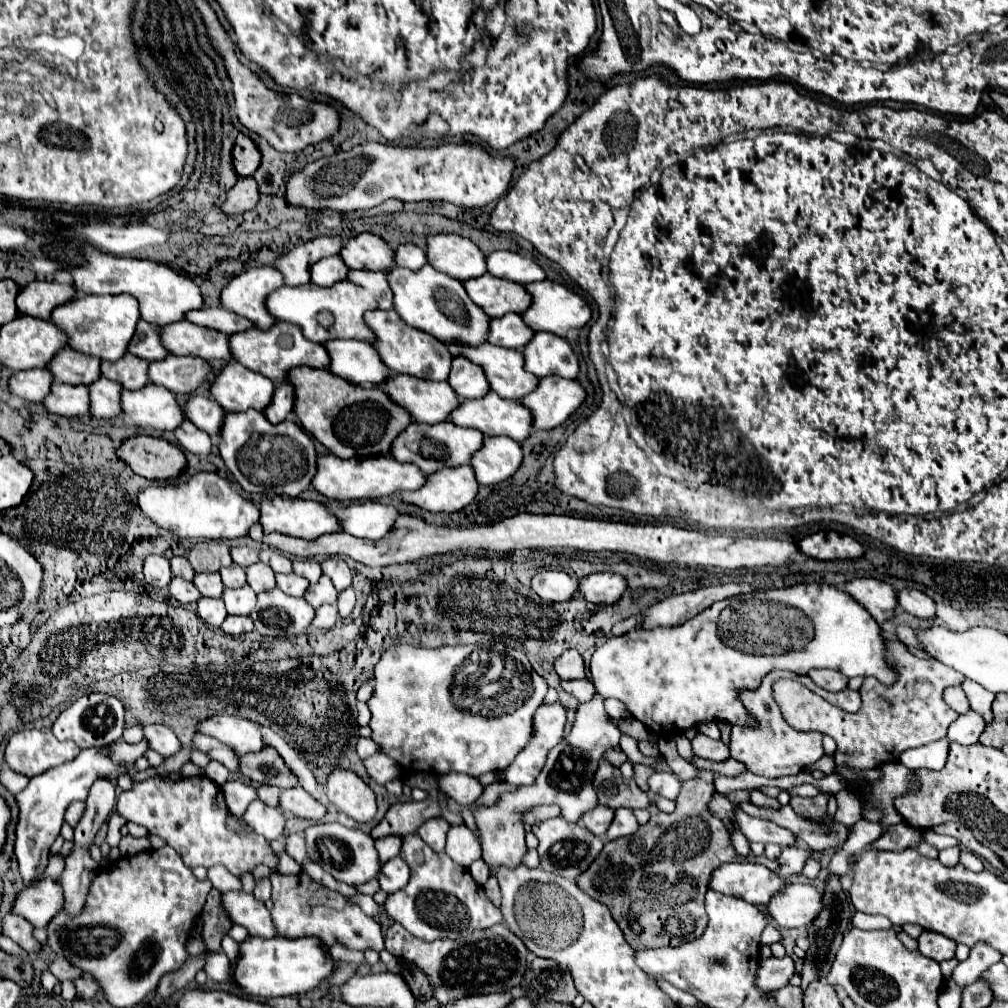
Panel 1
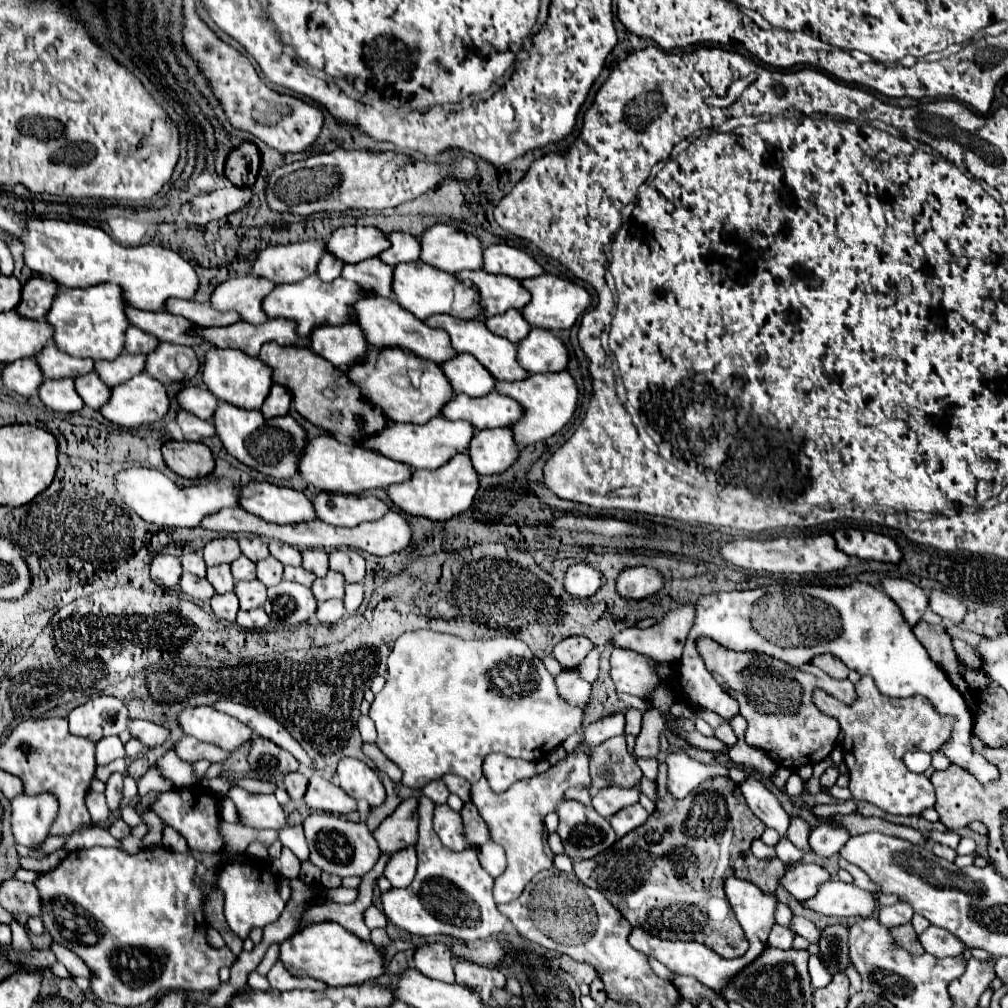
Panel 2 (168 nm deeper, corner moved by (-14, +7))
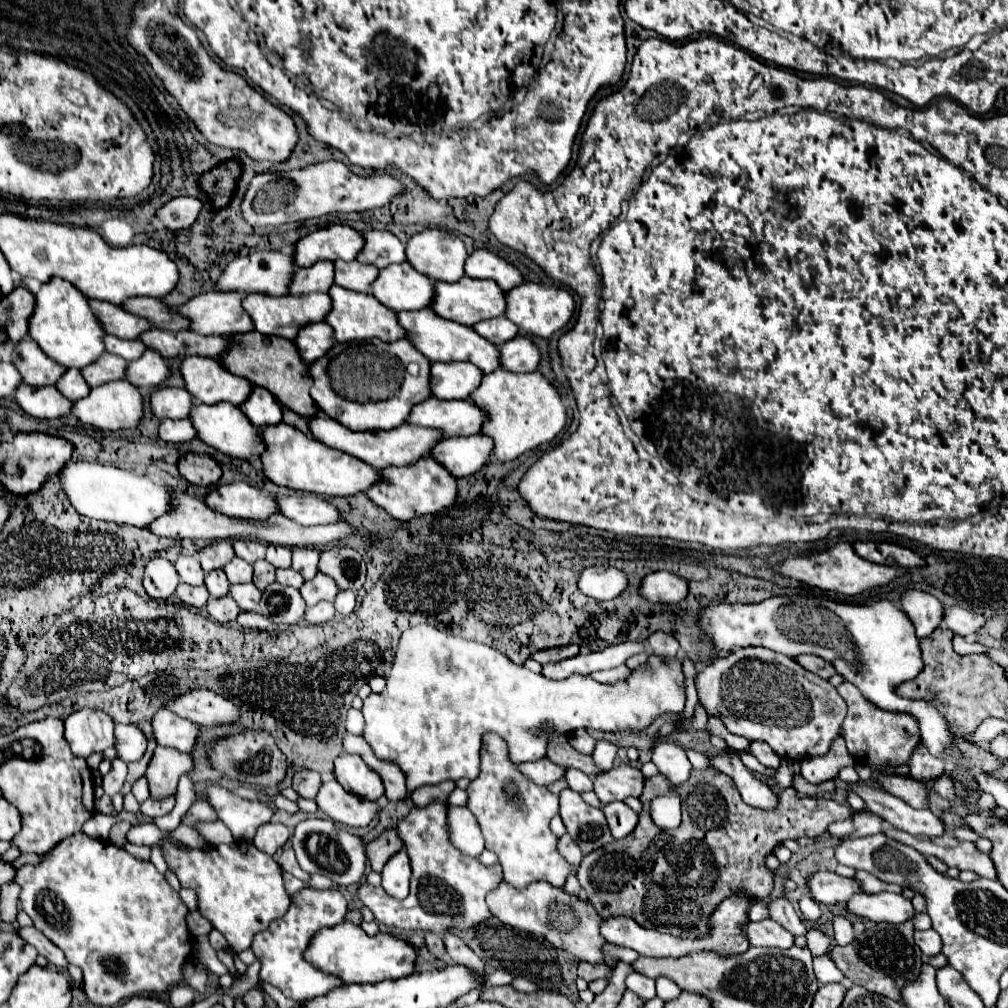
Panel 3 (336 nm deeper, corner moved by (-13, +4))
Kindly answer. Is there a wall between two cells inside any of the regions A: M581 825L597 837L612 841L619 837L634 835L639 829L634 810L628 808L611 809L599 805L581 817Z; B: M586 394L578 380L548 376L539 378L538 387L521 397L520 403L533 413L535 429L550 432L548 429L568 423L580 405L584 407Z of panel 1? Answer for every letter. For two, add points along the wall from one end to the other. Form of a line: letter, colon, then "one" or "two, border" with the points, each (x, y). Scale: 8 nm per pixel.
A: two, border (615, 810), (613, 819), (604, 833), (604, 838)
B: one

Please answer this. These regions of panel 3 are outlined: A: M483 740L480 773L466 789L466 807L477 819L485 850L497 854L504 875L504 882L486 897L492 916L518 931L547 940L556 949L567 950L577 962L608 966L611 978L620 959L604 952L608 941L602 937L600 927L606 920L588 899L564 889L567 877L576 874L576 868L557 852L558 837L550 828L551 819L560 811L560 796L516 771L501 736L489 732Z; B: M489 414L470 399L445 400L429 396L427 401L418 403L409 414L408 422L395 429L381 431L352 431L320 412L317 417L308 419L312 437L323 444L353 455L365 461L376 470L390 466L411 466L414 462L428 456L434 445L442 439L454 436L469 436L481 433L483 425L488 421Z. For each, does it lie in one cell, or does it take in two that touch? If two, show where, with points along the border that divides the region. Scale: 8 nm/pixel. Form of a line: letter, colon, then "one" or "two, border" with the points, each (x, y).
A: two, border (504, 882), (516, 888), (523, 888), (535, 880), (546, 880), (563, 887)
B: two, border (407, 423), (437, 428), (446, 437)

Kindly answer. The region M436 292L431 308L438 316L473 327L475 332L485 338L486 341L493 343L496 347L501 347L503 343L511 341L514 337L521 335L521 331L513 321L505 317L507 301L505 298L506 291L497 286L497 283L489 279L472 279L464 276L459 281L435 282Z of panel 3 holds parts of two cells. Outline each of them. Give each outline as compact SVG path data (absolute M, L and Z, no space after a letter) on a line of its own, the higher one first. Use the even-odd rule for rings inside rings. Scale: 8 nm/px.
M464 276L459 281L435 282L436 292L431 308L438 316L472 327L477 322L486 321L486 319L494 319L501 317L506 311L507 301L505 298L506 291L497 286L497 283L489 279L472 279L472 277Z
M505 314L501 317L477 322L472 327L475 329L475 332L481 335L481 338L485 338L486 341L493 343L496 347L501 347L503 343L521 335L521 331L517 325L505 317Z

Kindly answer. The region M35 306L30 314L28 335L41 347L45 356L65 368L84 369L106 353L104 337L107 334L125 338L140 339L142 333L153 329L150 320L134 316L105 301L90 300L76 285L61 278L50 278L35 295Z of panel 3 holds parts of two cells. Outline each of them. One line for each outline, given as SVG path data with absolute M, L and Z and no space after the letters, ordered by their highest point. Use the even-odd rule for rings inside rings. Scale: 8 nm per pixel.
M50 278L35 295L35 306L30 314L28 335L41 347L45 356L65 368L84 369L98 360L106 353L104 337L107 336L102 329L93 309L90 308L90 299L61 278Z
M90 300L89 303L107 334L133 340L140 339L142 333L153 329L150 320L134 316L124 307L97 300Z

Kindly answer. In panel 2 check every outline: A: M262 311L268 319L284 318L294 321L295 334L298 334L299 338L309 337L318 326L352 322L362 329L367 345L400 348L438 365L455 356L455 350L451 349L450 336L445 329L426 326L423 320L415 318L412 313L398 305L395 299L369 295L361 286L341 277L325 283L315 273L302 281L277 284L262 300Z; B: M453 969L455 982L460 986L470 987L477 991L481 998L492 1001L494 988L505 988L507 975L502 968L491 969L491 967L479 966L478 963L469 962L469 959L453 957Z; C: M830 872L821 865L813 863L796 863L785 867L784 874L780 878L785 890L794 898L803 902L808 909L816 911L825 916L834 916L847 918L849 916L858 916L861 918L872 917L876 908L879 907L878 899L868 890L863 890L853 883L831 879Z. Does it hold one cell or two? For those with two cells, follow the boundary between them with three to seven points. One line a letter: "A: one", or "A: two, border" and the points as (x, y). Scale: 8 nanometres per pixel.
A: two, border (367, 294), (364, 294), (352, 305), (354, 315), (351, 321)
B: one
C: two, border (830, 878), (817, 889), (812, 897), (802, 901)

